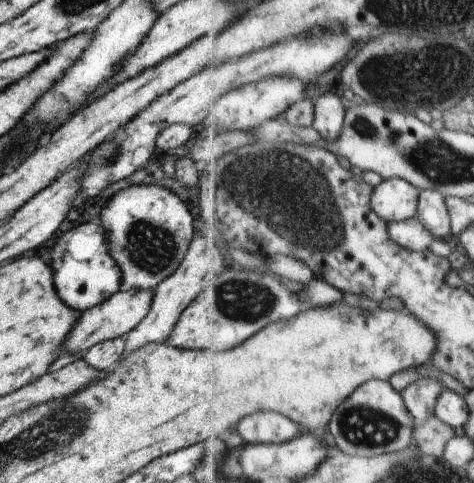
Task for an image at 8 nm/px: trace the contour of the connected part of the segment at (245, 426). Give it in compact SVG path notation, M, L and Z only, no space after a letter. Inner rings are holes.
M258 412L248 416L240 422L238 430L246 438L242 441L252 444L282 444L300 435L300 426L278 412Z

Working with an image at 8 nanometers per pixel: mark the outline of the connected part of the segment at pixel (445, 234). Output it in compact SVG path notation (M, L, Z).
M438 189L422 190L419 213L422 222L438 237L448 239L453 233L453 222L447 205L447 196Z

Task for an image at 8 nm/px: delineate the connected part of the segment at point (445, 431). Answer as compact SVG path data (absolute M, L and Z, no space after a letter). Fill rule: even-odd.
M437 414L415 429L415 442L420 452L444 458L448 443L456 436L456 430Z

